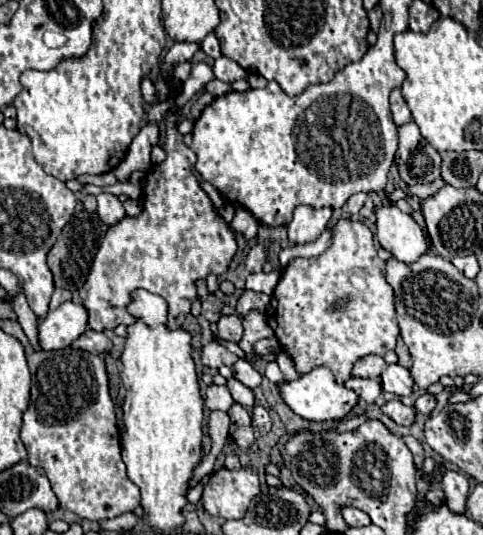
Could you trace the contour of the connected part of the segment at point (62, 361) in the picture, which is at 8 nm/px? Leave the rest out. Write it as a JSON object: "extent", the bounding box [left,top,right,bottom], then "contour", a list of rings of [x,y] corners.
{"extent":[22,349,140,519],"contour":[[[82,349],[60,351],[34,351],[28,355],[28,367],[32,373],[32,399],[24,413],[22,441],[28,449],[28,461],[44,471],[50,479],[60,505],[82,519],[110,519],[126,511],[136,511],[140,505],[140,489],[128,481],[126,465],[120,455],[120,433],[116,427],[114,403],[108,393],[108,377],[104,359]]]}

